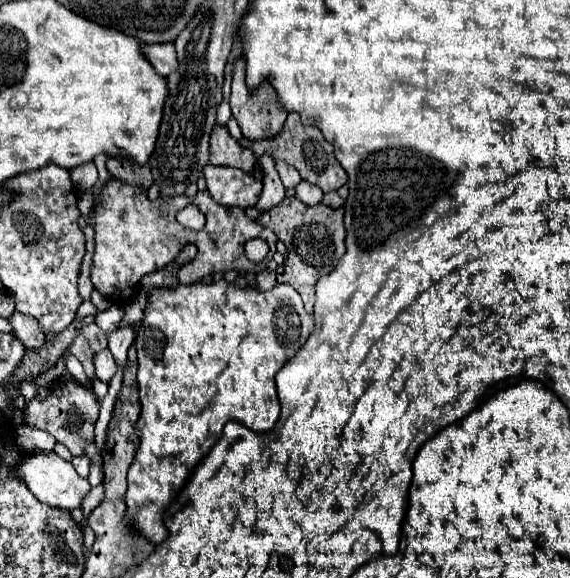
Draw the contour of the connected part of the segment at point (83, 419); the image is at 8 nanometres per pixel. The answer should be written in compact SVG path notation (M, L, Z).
M63 375L61 379L61 389L55 389L55 395L51 395L51 399L31 399L27 403L27 407L23 409L25 413L25 421L31 427L39 427L47 433L51 433L59 443L63 443L71 455L81 457L85 455L85 447L89 443L95 443L95 423L99 417L99 401L95 397L95 393L91 393L89 389L81 387L77 381L69 379L67 375Z

